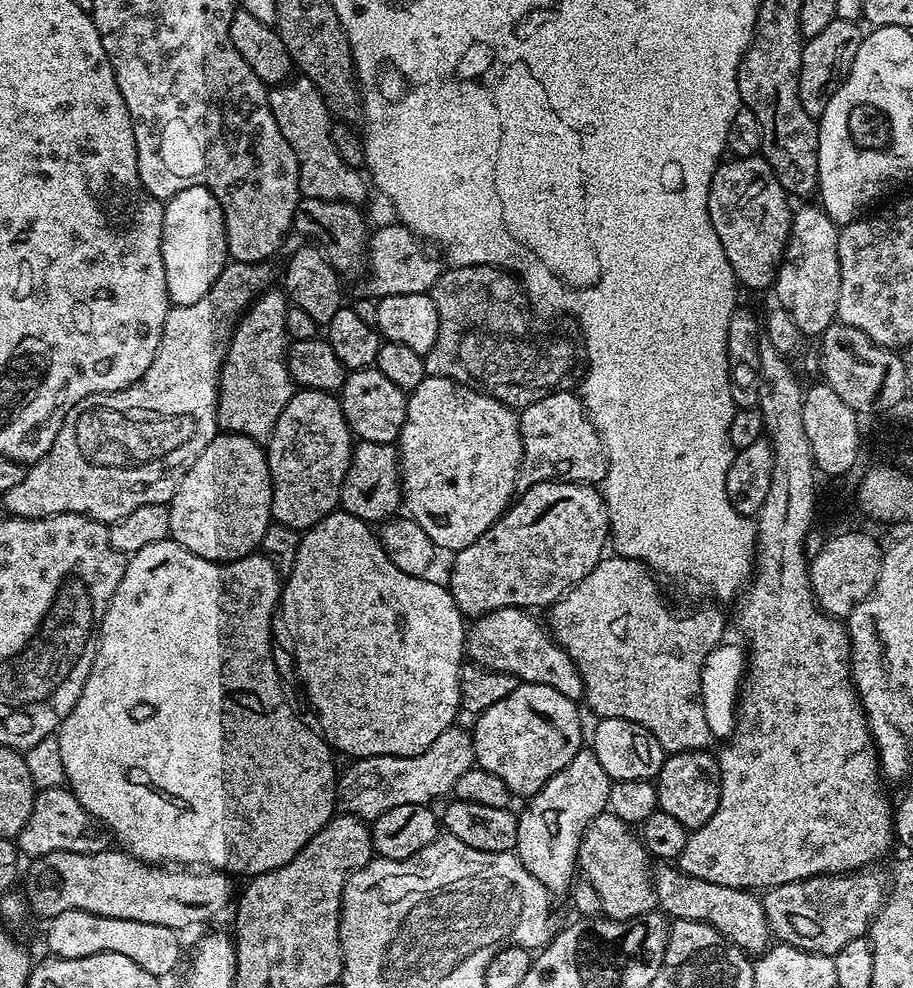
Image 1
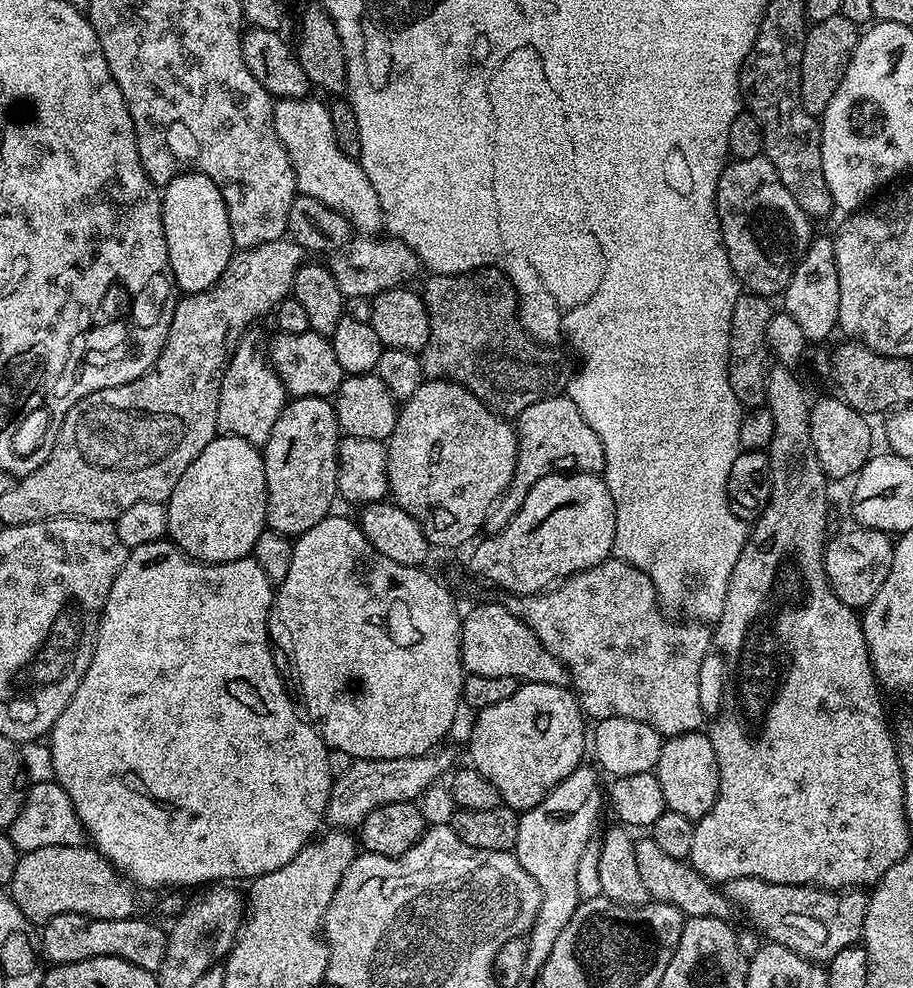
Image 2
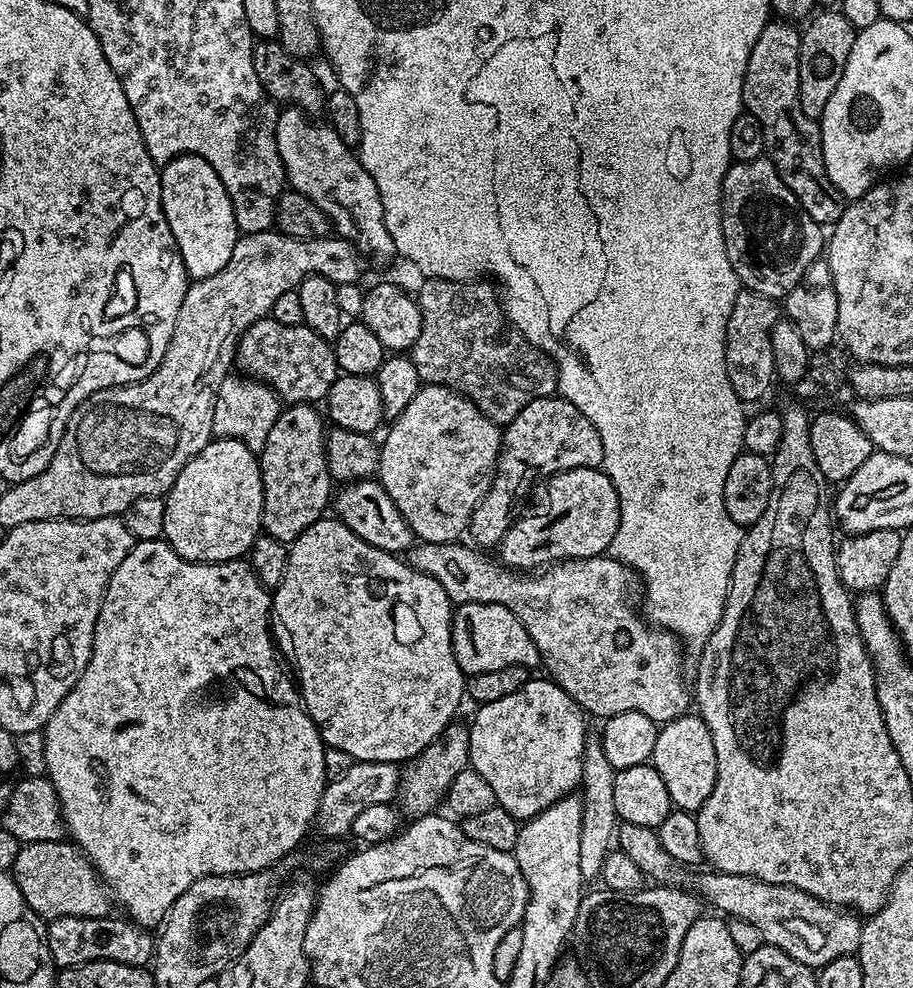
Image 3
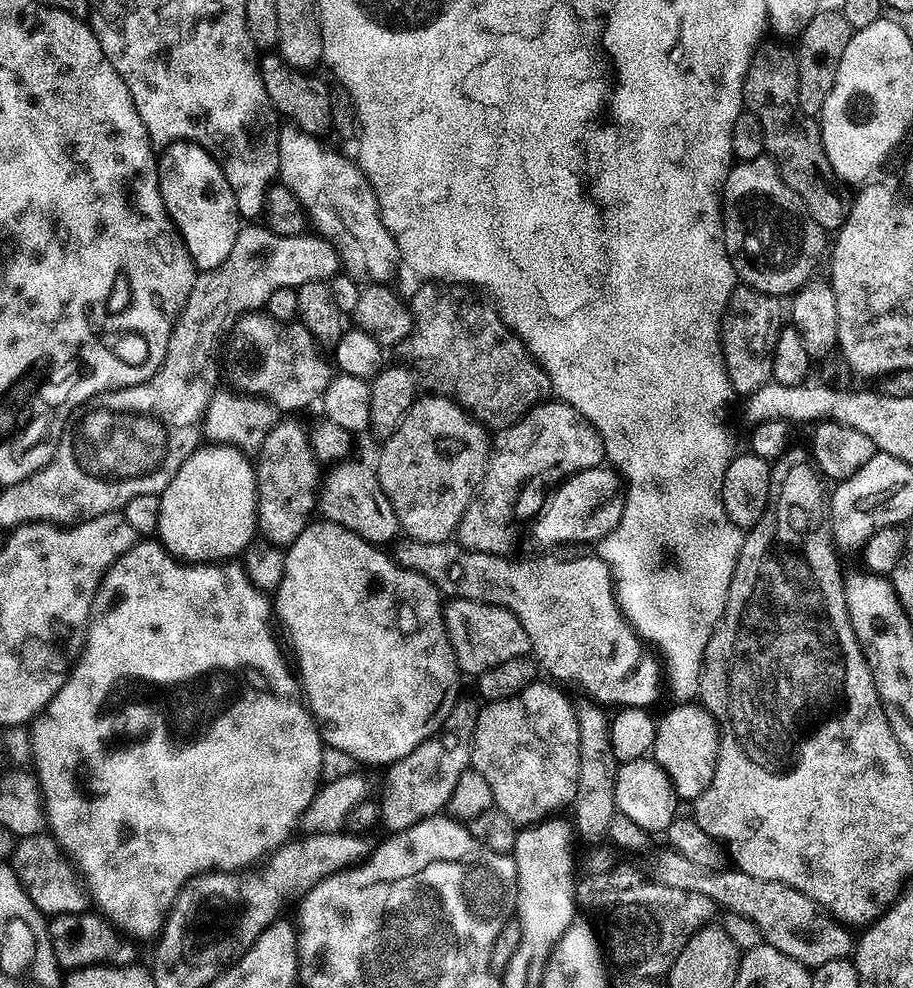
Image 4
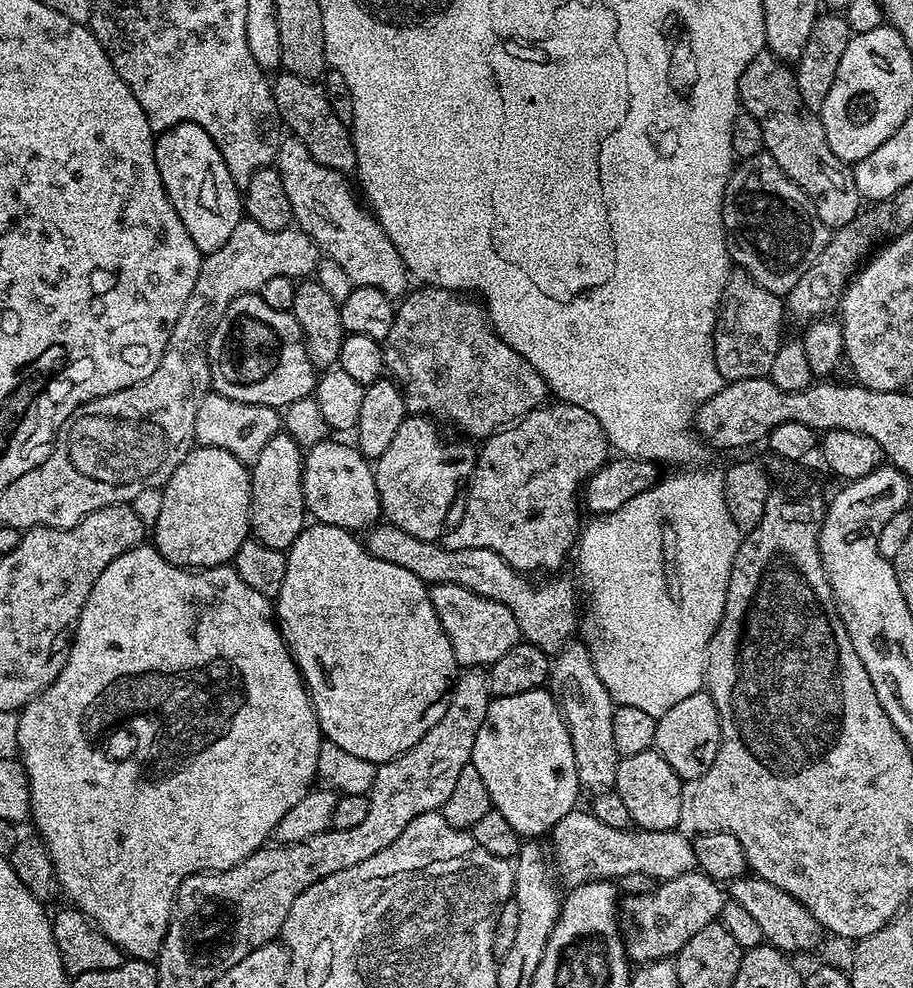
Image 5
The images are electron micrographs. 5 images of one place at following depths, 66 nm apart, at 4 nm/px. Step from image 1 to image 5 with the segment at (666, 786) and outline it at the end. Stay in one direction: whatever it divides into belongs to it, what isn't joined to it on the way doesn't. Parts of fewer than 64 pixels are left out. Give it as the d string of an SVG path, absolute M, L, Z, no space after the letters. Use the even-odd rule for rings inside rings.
M707 690L690 694L690 698L682 698L682 702L670 706L670 710L666 710L666 714L662 714L656 721L655 751L660 752L666 762L670 762L674 774L678 774L681 781L695 782L702 779L706 770L714 766L719 745L720 719Z

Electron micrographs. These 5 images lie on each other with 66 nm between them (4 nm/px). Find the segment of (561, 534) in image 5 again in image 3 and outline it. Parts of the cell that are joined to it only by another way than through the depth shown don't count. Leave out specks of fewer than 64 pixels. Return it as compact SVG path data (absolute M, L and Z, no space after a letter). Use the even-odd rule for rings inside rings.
M559 394L530 402L530 406L522 409L518 418L511 420L503 429L500 454L496 457L496 475L468 519L467 535L472 535L477 545L499 545L500 539L514 522L512 499L519 494L523 480L532 484L535 480L551 478L558 472L600 468L603 462L602 438L598 438L598 430L590 426L590 418L586 418L578 406L566 402Z

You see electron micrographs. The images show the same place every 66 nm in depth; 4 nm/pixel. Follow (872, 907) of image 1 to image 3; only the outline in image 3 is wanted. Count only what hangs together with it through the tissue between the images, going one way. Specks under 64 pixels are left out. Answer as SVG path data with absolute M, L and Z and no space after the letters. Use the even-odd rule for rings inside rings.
M715 870L707 871L697 874L697 890L695 889L695 891L705 901L708 899L717 908L713 908L717 913L723 914L733 921L735 921L734 919L745 920L750 927L757 928L760 931L761 937L759 939L763 943L774 946L786 954L790 954L790 958L802 962L807 968L818 970L826 962L834 962L834 958L842 958L843 956L859 953L860 929L862 927L862 920L859 915L826 904L823 900L814 898L802 890L791 888L785 884L768 884L765 880L759 880L753 876L726 874L725 872L717 872Z

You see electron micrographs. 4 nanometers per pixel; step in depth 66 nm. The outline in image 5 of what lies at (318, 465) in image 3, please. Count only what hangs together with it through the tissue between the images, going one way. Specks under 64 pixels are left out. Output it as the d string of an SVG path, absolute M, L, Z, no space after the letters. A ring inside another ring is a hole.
M281 430L262 449L262 454L251 465L252 497L248 526L251 539L271 548L288 549L306 527L304 495L302 494L302 470L304 452L287 432Z

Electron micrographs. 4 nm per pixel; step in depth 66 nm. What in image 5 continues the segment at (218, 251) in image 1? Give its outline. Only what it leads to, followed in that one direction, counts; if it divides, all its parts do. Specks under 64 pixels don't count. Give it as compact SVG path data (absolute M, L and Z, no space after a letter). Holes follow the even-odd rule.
M175 124L155 137L156 165L162 186L186 226L186 234L194 238L194 246L207 254L226 246L226 238L234 234L234 226L242 219L242 192L234 182L226 162L210 134L197 124Z

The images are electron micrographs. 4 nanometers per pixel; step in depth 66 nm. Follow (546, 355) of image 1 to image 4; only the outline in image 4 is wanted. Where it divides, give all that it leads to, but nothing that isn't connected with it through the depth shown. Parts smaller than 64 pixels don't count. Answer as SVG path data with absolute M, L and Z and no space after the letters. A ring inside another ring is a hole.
M424 282L419 285L421 288L413 294L412 300L410 299L410 311L412 313L412 329L409 334L398 345L398 351L404 355L403 363L407 365L409 369L415 375L415 379L418 381L419 387L423 389L425 393L435 394L437 396L449 396L451 400L456 403L460 408L464 409L473 420L487 426L492 430L499 430L508 427L509 424L513 424L515 420L519 420L521 416L524 416L532 408L535 408L537 404L547 401L552 387L548 381L548 376L541 370L540 365L536 363L534 357L528 353L526 346L518 337L510 331L509 328L504 325L504 319L500 317L499 311L491 303L487 304L483 300L483 295L477 294L467 284L446 284L443 282Z

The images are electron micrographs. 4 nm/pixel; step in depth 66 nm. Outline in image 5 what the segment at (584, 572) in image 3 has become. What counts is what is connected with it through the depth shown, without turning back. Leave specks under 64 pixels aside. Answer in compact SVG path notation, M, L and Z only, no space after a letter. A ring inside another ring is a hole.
M387 522L377 523L375 526L367 529L366 547L370 554L374 554L374 558L382 558L382 562L394 562L394 566L402 566L406 570L410 570L410 574L414 574L425 584L431 586L433 584L453 584L454 586L466 586L466 590L474 590L474 594L482 594L482 598L490 598L494 602L502 602L510 610L510 614L514 614L514 622L518 622L520 627L520 635L529 644L537 644L543 652L555 654L573 639L572 631L576 628L576 592L572 589L572 584L568 580L552 580L556 578L544 578L541 584L531 584L529 577L522 572L516 572L507 562L502 559L494 550L489 548L446 548L443 543L423 540L422 538L414 538L414 534L406 534L406 530L398 530L398 526Z

